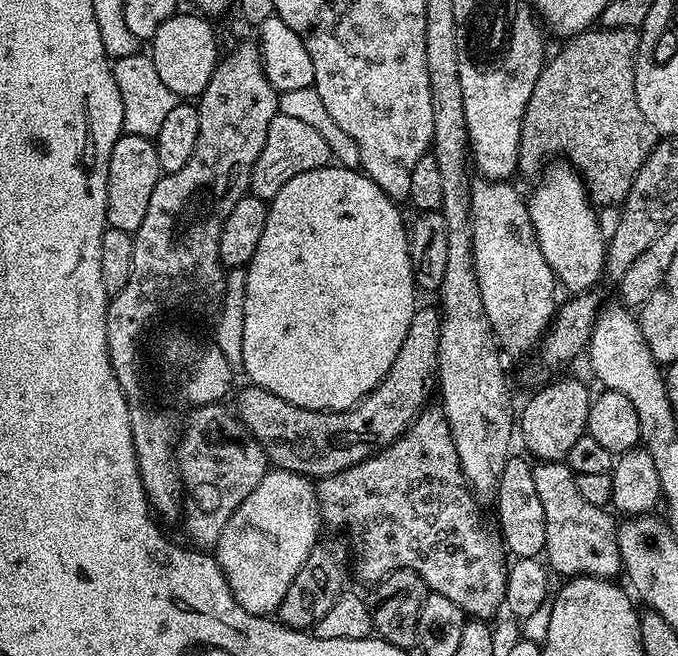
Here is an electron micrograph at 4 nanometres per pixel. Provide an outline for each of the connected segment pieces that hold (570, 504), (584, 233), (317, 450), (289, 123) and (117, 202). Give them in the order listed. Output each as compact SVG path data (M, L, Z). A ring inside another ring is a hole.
M540 462L534 467L534 486L538 489L538 498L542 498L542 514L546 514L546 542L543 555L546 564L553 573L561 572L561 577L602 576L619 577L622 572L620 551L616 541L617 521L612 521L613 513L608 508L599 508L586 502L582 494L578 494L576 476L564 462Z
M552 162L539 177L540 185L527 197L528 213L538 246L557 281L575 294L595 289L604 275L606 242L580 173L567 162Z
M417 307L412 315L410 330L406 330L406 338L402 338L402 346L394 358L387 374L380 379L380 385L353 408L344 412L323 412L310 410L302 406L294 406L294 402L286 402L286 398L278 398L278 394L270 394L270 390L247 386L240 392L240 408L238 415L248 428L248 433L259 442L268 456L269 465L285 468L288 472L297 472L300 476L323 478L333 476L383 448L389 448L407 428L415 422L417 416L429 403L428 395L433 395L434 381L438 376L438 357L440 354L440 313L435 307Z
M277 114L270 122L270 130L266 134L266 146L262 146L262 154L258 154L258 162L252 171L250 185L251 195L270 202L294 174L302 174L306 170L318 170L329 167L333 159L330 146L326 146L326 138L318 134L309 124L295 118L286 118Z
M122 134L118 142L114 142L114 150L110 150L108 163L106 182L108 227L136 233L142 226L142 218L146 218L146 210L150 207L150 194L154 194L154 186L161 175L155 143L146 137Z

